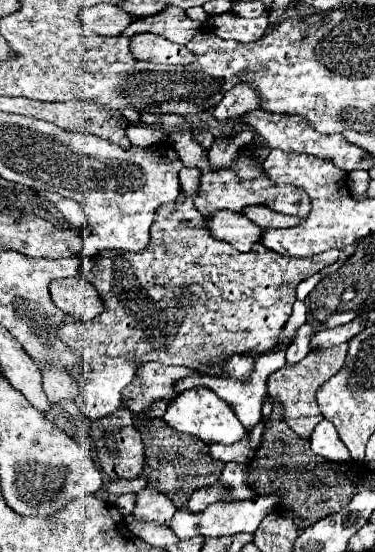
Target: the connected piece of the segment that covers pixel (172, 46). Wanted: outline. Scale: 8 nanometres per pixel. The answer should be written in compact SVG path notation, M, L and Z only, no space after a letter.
M135 34L129 38L131 54L143 62L159 64L191 64L195 56L181 44L155 34Z

